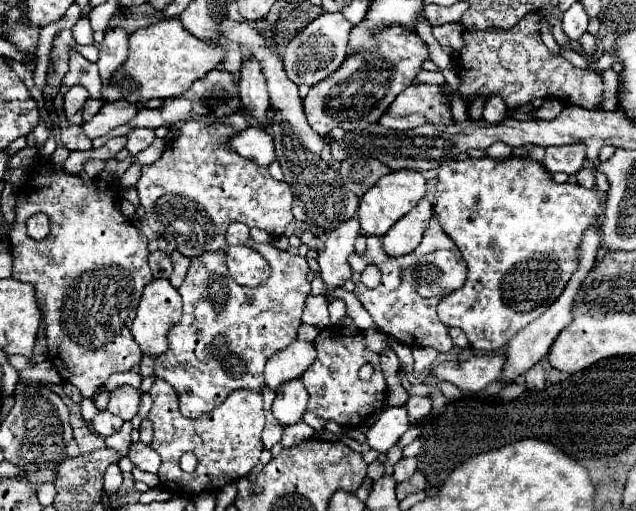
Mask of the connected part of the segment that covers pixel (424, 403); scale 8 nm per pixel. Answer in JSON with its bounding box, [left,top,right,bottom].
[405,395,433,425]

